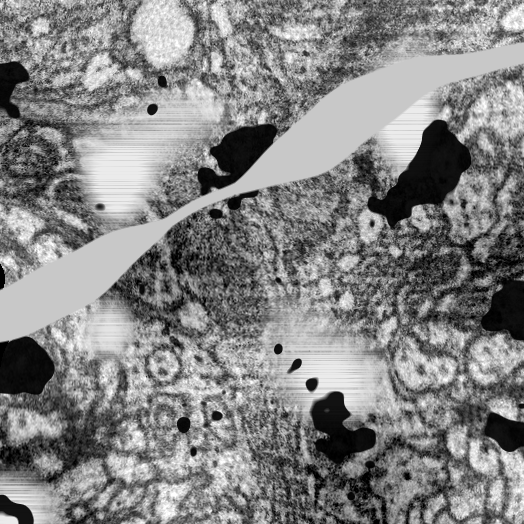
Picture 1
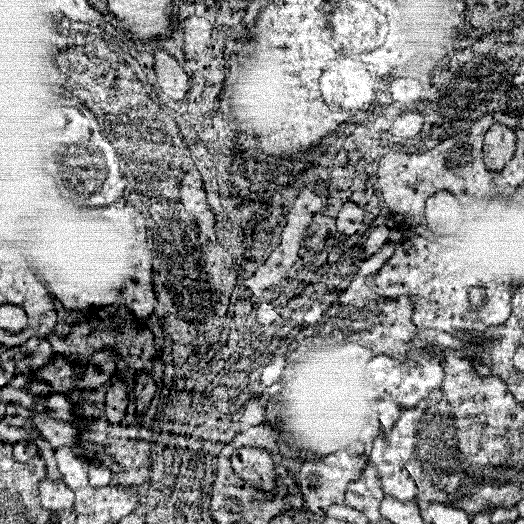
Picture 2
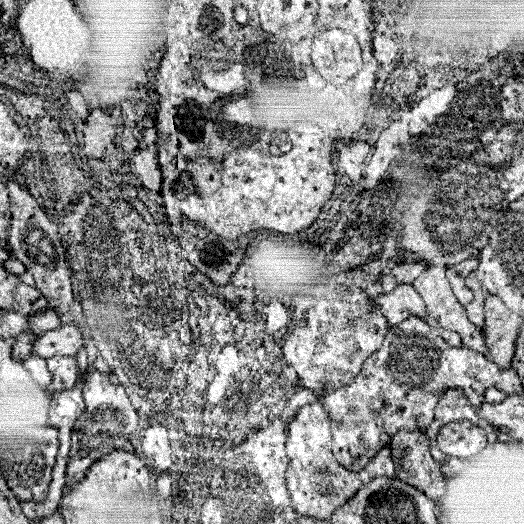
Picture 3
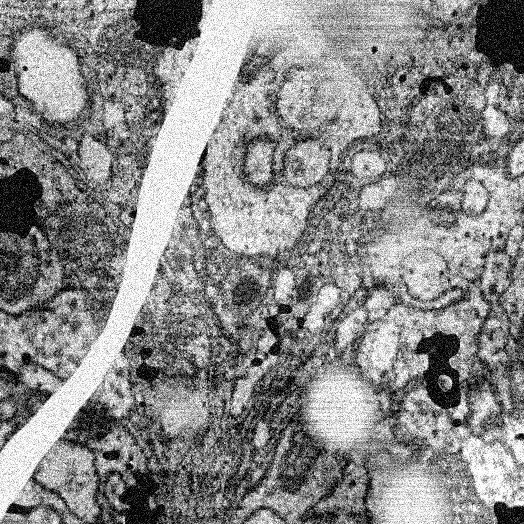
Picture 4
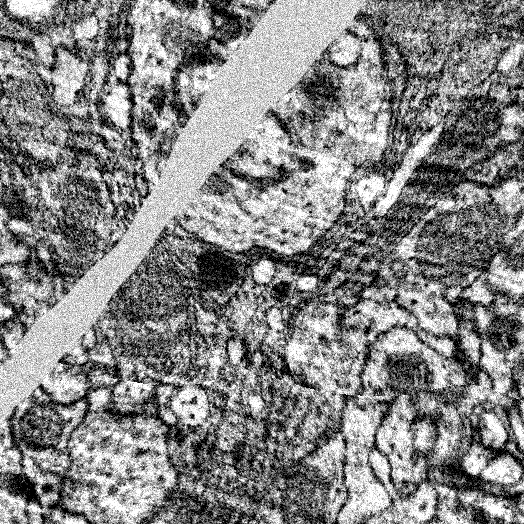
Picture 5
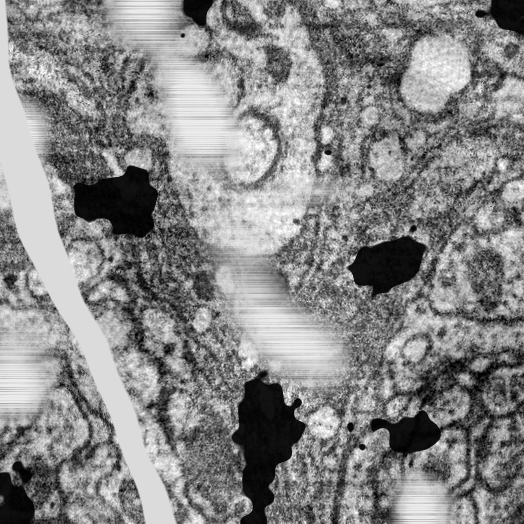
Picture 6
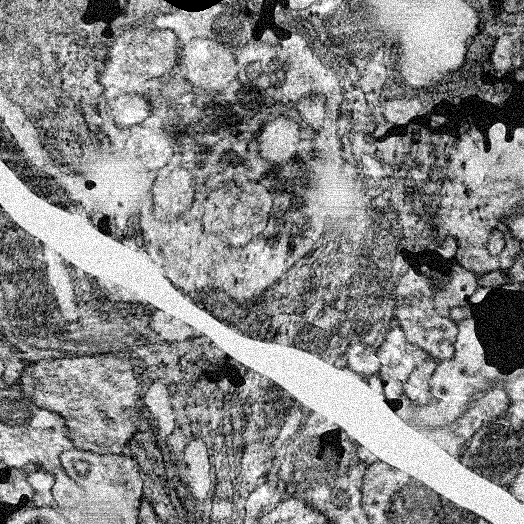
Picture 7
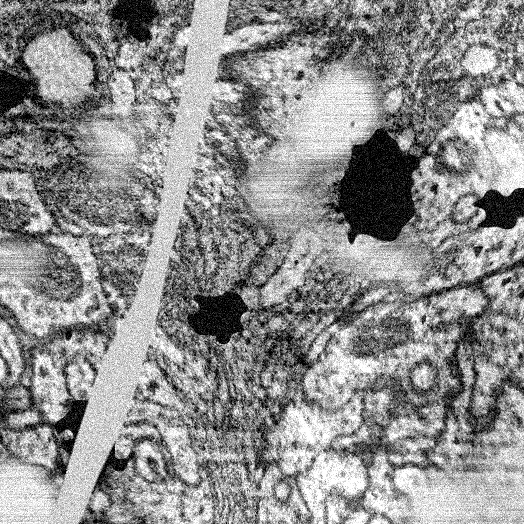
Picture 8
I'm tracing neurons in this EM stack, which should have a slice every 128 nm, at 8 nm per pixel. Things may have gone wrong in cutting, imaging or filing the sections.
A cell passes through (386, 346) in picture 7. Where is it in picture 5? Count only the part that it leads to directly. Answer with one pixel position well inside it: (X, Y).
(1, 312)

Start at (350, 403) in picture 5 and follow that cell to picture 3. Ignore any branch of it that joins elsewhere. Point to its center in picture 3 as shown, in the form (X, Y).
(304, 397)

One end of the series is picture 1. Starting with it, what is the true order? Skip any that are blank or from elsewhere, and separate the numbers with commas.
1, 8, 2, 4, 6, 5, 3, 7

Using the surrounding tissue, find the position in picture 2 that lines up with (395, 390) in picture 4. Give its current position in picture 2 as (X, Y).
(401, 328)

